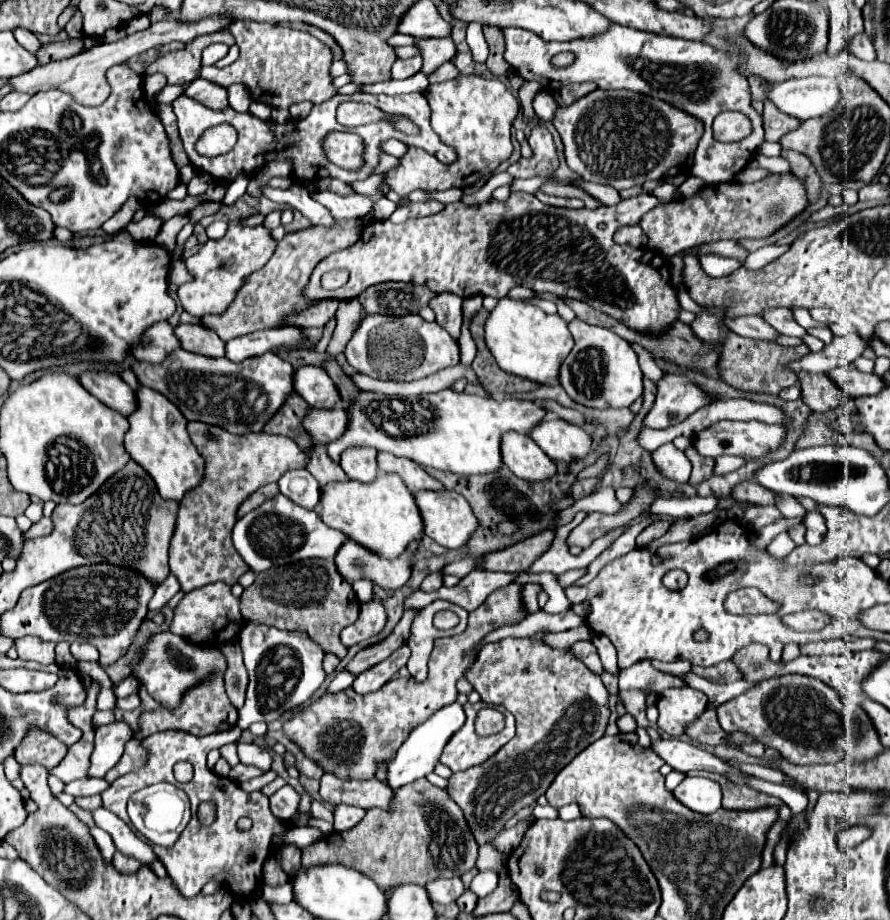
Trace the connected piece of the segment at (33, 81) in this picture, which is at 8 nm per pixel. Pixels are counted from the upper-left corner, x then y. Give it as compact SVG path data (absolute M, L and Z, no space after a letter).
M172 17L164 19L164 21L158 21L158 23L152 23L146 31L140 31L140 33L134 33L134 35L126 35L124 39L120 41L114 41L114 43L100 43L88 51L82 51L74 57L68 57L68 59L60 59L60 61L50 61L46 65L38 65L36 69L28 71L28 73L22 73L14 79L8 79L6 85L12 87L12 91L18 91L18 93L30 93L30 95L36 95L40 91L50 91L50 89L58 89L58 91L64 91L64 93L70 93L80 105L102 105L102 101L106 101L106 97L110 95L110 86L108 85L105 72L108 67L112 65L118 65L118 63L124 63L126 59L150 49L150 47L158 47L158 45L164 45L164 43L170 43L170 41L182 41L182 43L188 43L192 41L194 37L198 35L204 35L204 33L214 33L214 31L220 31L224 27L230 25L230 19L226 17L210 17L206 21L198 21L198 23L182 23L182 21L174 21Z

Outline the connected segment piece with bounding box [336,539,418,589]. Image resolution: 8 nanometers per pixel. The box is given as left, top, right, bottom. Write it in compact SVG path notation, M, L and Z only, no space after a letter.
M348 539L336 555L336 567L340 571L360 571L362 579L374 579L374 583L384 589L400 589L410 577L410 557L416 549L418 545L414 543L402 557L398 557L398 561L384 561L356 541Z

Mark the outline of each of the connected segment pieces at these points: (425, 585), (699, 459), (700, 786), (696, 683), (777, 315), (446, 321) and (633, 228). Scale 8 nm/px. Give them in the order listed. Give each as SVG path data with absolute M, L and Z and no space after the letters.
M430 573L420 585L422 591L436 591L440 587L442 587L442 573Z
M688 445L684 453L686 453L686 457L692 463L692 477L690 477L688 485L698 485L698 483L702 483L702 481L712 477L712 467L714 467L714 459L712 457L700 455L694 445Z
M686 777L674 791L674 797L698 813L714 813L720 807L720 785L706 777Z
M688 673L688 675L684 675L682 679L684 679L690 687L696 687L696 689L700 689L702 693L706 693L706 697L708 697L708 707L710 707L710 709L716 709L720 703L726 703L726 701L734 699L736 695L746 693L746 689L752 689L752 687L758 685L758 683L742 681L742 679L740 679L740 681L734 681L734 683L726 683L726 685L716 685L716 683L708 681L708 679L702 679L702 677L694 675L694 673Z
M776 307L776 309L770 309L764 319L776 329L780 331L782 335L790 335L790 337L804 337L808 335L806 329L802 329L798 323L794 323L794 315L790 309L784 309L784 307Z
M452 293L436 295L430 301L430 309L436 313L436 323L442 325L454 339L460 339L462 325L462 297Z
M626 225L626 227L616 231L614 241L618 245L628 245L630 243L632 247L644 247L646 245L646 235L642 233L640 225Z

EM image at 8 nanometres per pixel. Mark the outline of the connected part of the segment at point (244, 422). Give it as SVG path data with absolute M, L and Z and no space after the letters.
M178 349L160 365L134 363L132 371L144 387L170 399L188 421L218 425L234 435L260 433L266 421L270 421L294 393L294 367L276 353L264 353L248 357L242 363L232 363L226 357L214 359Z

